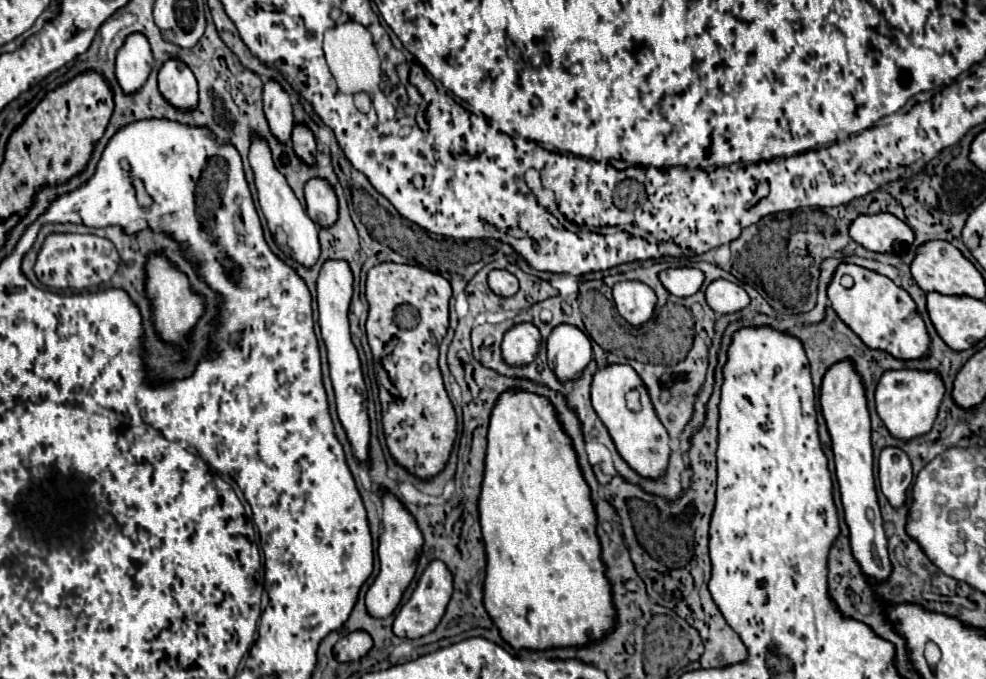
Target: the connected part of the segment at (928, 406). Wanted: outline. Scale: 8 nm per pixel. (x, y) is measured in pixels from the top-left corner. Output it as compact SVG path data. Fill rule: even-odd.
M888 371L876 387L876 411L894 439L908 443L914 437L926 435L938 415L938 405L944 397L944 383L936 373L924 371Z

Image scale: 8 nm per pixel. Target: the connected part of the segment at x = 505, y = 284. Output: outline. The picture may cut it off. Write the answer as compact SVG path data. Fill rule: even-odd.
M500 269L490 271L488 283L490 283L490 289L492 289L496 295L500 295L500 297L512 297L512 295L516 295L518 289L520 289L520 287L518 287L518 279L516 279L512 273L500 271Z

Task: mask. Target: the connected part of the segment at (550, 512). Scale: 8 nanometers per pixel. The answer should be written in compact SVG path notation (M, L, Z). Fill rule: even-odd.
M506 391L500 395L500 403L496 403L490 419L488 431L488 453L486 453L486 473L482 481L482 493L478 501L480 523L486 543L486 583L484 583L484 605L494 623L500 629L500 635L514 647L514 649L550 649L550 647L580 647L592 639L602 639L614 627L614 611L612 611L612 595L608 591L608 581L604 579L604 565L600 563L600 543L596 539L596 515L592 511L590 491L580 475L580 467L576 463L576 453L572 451L572 443L564 431L560 431L560 423L556 423L556 411L552 405L534 393L526 391Z

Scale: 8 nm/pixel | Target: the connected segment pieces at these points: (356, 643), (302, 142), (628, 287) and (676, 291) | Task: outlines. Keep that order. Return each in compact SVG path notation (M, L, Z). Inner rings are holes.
M354 631L350 635L344 635L334 645L334 657L338 661L350 663L362 659L370 649L372 649L372 637L366 631Z
M296 125L292 131L292 145L294 145L294 153L300 157L302 163L312 165L314 157L316 157L316 141L314 135L304 127L304 125Z
M622 281L616 283L614 289L614 303L618 313L634 327L646 323L652 313L654 313L654 305L656 305L656 295L650 287L646 287L640 281Z
M680 267L680 269L668 269L660 273L662 285L676 297L690 297L694 295L702 283L704 273L696 267Z

